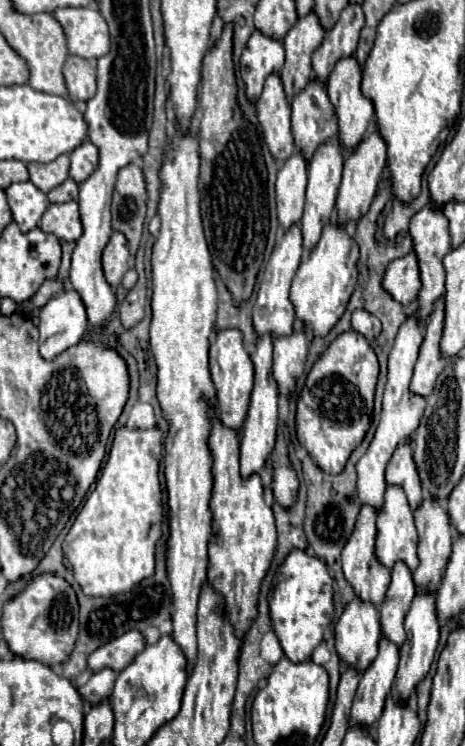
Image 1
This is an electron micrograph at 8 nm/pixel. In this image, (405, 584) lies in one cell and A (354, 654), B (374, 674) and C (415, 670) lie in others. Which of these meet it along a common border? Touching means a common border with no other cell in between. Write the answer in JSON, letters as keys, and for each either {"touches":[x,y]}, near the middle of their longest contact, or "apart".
{"A":{"touches":[379,622]},"B":{"touches":[391,641]},"C":{"touches":[404,619]}}

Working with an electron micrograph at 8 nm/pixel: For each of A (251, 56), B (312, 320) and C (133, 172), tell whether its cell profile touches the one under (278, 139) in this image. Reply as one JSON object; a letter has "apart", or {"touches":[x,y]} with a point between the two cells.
{"A":{"touches":[263,86]},"B":"apart","C":"apart"}

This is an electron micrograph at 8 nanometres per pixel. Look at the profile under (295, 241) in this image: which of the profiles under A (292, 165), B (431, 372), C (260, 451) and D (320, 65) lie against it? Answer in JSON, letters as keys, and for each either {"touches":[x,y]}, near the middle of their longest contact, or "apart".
{"A":{"touches":[289,228]},"B":"apart","C":{"touches":[265,335]},"D":"apart"}

